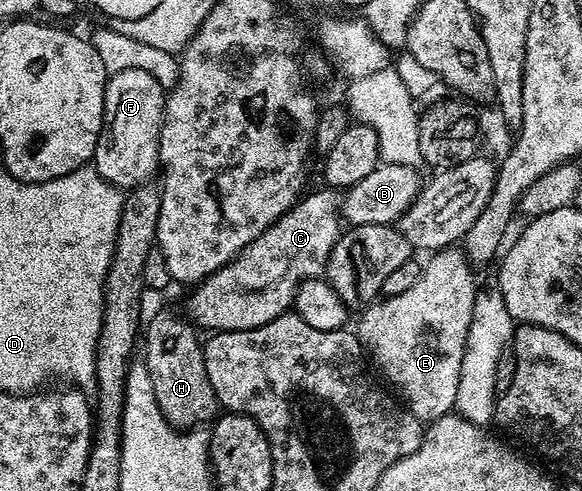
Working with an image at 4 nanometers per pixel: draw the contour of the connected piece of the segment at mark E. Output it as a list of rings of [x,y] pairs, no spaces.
[[[451,246],[437,251],[429,260],[432,261],[423,265],[418,282],[414,282],[410,290],[402,294],[384,296],[363,309],[359,313],[360,328],[358,327],[360,343],[370,353],[374,364],[376,359],[377,366],[384,371],[383,379],[388,379],[393,384],[393,389],[401,388],[404,391],[403,403],[421,422],[437,420],[449,415],[454,409],[467,331],[470,330],[478,291],[478,283],[476,284],[475,278],[472,277],[473,265],[469,264],[463,251]]]

